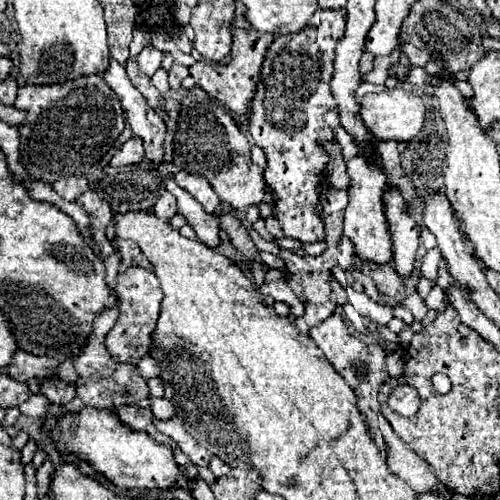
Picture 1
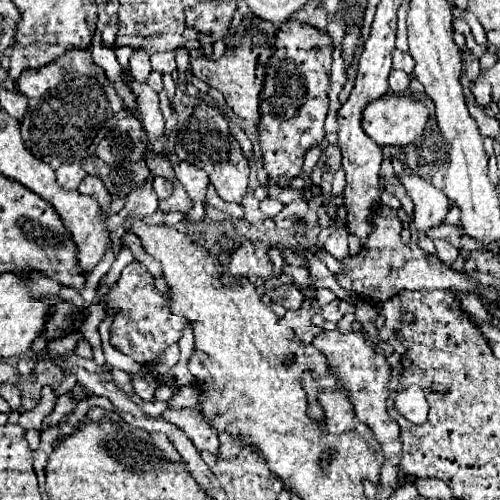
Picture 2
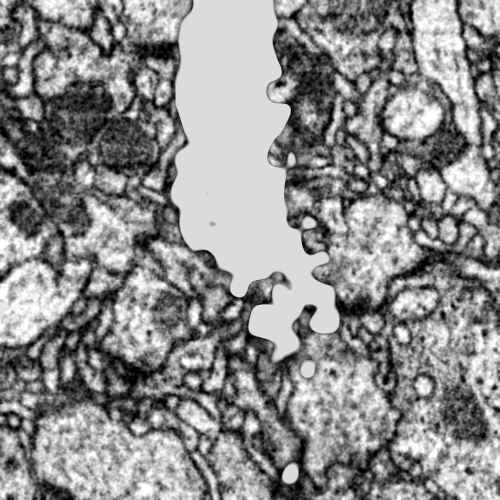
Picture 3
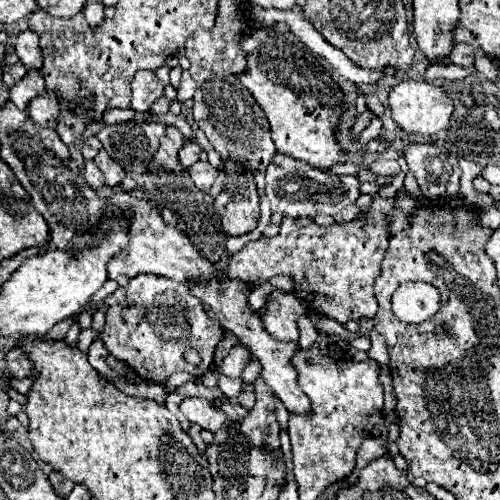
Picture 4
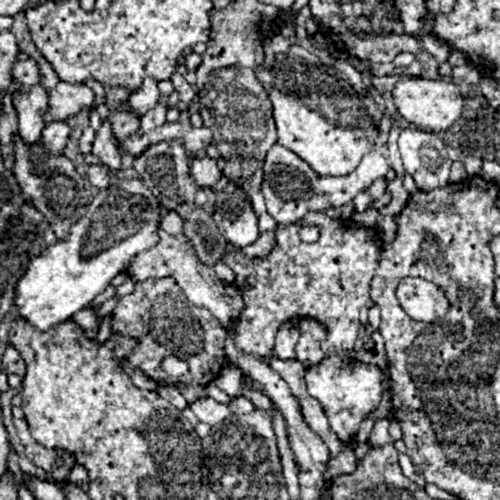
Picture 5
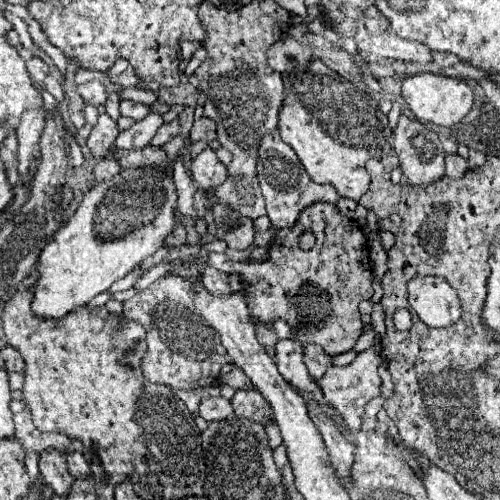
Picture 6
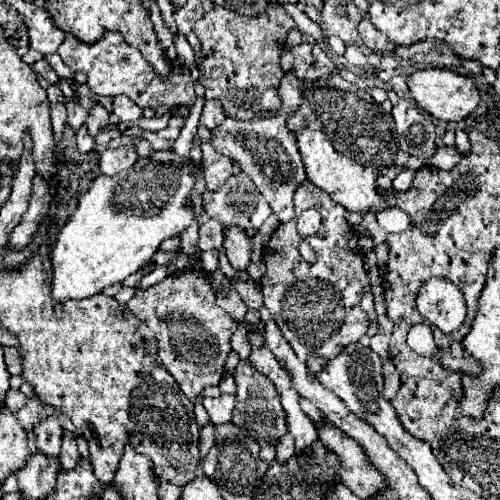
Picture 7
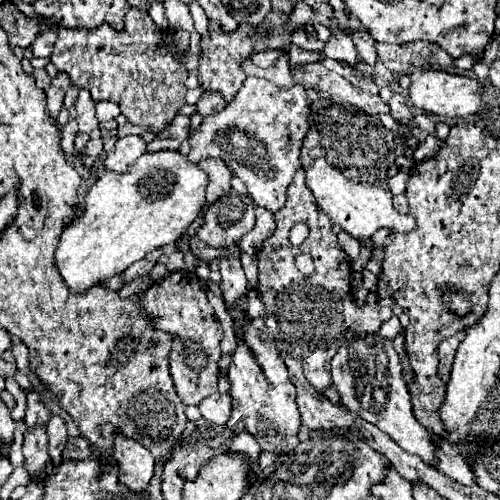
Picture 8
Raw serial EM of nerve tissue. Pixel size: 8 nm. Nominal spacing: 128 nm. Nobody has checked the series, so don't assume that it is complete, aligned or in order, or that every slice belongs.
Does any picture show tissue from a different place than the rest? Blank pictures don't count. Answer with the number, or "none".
none

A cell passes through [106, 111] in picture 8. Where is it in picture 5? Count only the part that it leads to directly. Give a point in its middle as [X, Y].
[147, 97]

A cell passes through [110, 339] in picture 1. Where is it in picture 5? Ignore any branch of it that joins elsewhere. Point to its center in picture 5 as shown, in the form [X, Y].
[157, 314]

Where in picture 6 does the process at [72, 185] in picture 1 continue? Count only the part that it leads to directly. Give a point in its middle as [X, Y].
[105, 169]

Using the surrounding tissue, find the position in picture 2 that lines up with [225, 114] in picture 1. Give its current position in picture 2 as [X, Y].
[217, 104]

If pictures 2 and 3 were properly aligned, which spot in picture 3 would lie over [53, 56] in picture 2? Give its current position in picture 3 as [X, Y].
[60, 57]

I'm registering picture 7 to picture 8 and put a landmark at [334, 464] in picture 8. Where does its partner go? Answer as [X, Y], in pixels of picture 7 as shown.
[327, 470]

